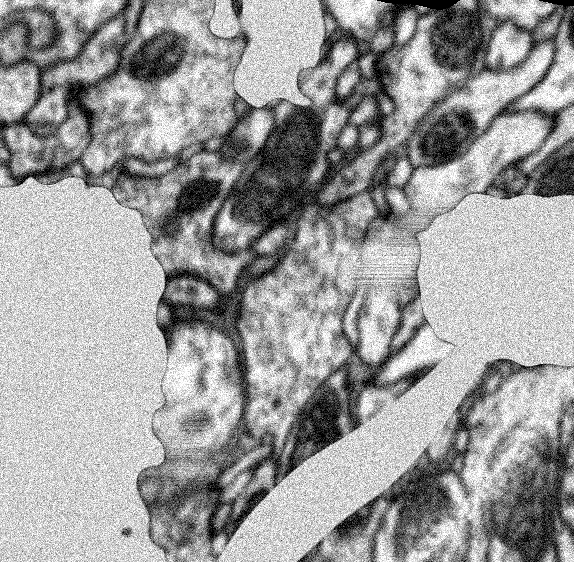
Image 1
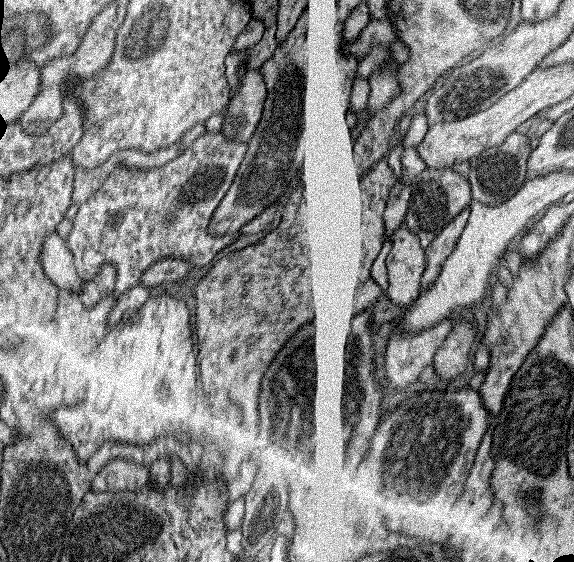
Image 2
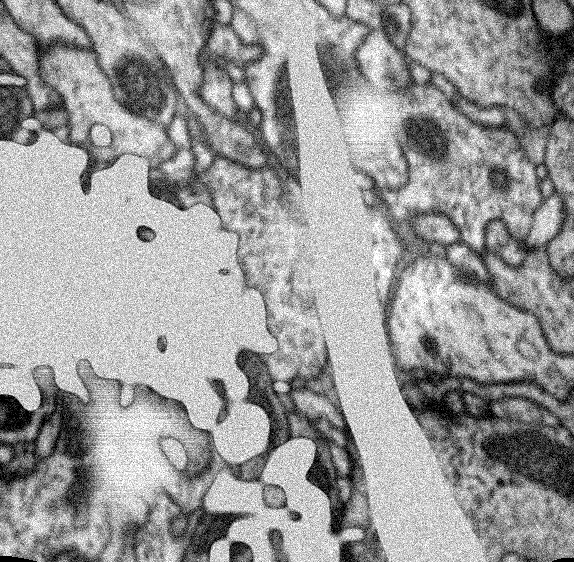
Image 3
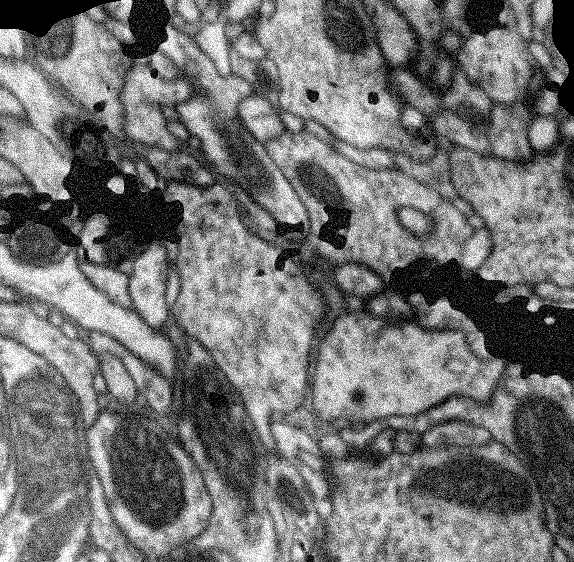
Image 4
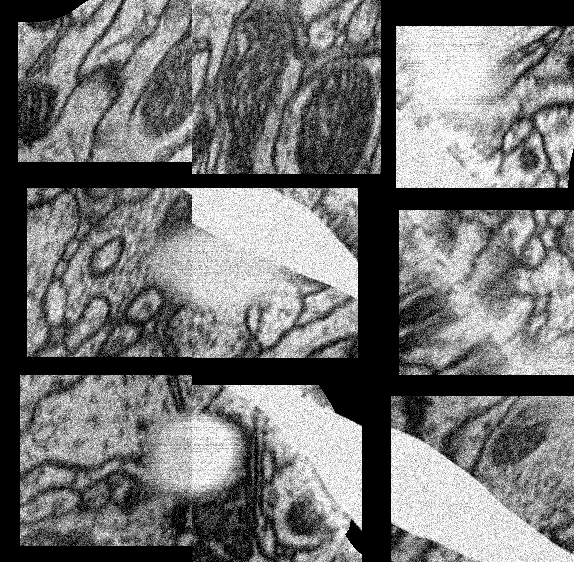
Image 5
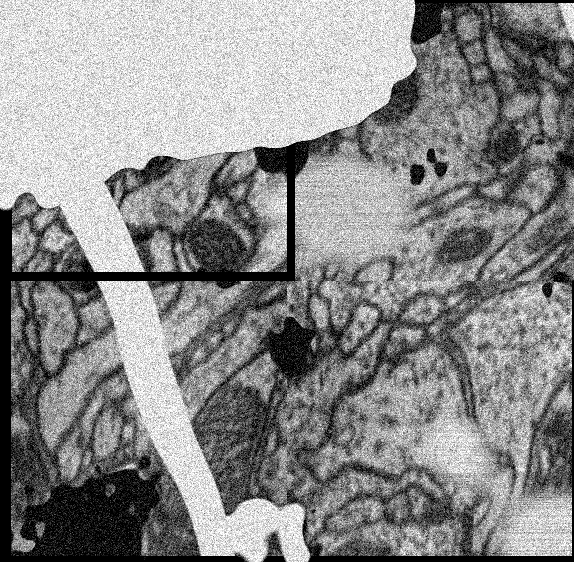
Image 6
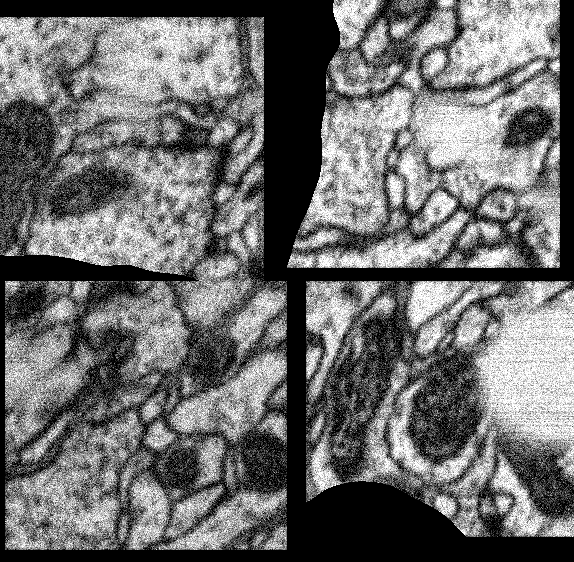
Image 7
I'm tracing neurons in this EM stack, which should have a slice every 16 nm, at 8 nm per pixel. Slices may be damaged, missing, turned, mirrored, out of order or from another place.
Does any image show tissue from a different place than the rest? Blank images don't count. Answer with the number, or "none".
none

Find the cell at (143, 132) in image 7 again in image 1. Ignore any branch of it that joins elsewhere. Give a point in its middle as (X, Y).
(148, 493)

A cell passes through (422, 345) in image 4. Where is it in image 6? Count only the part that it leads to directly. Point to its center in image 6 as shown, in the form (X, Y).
(419, 411)

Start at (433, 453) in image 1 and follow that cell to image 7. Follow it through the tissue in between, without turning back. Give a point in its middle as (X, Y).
(469, 332)

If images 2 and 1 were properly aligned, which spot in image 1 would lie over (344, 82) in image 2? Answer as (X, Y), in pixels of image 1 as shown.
(334, 127)

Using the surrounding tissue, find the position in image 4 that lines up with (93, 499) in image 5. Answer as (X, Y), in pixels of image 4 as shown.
(411, 444)

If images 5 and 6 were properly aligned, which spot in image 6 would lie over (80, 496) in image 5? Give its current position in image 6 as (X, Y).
(386, 507)

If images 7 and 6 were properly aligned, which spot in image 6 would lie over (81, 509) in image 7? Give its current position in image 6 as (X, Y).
(560, 312)

